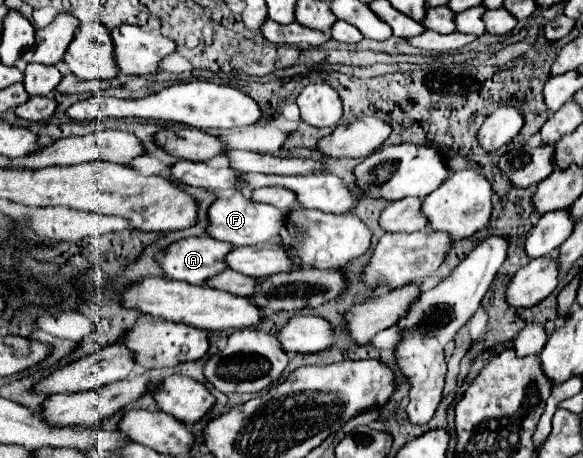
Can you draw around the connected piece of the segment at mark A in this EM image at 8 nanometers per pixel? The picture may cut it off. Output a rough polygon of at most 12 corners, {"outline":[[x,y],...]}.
{"outline":[[185,238],[163,250],[169,280],[205,284],[231,244]]}

